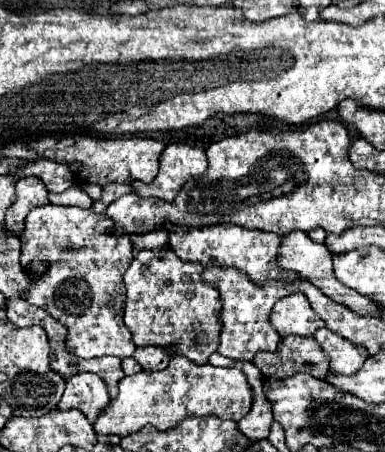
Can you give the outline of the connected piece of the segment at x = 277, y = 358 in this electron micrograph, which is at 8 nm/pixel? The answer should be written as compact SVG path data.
M298 335L284 337L274 353L258 353L252 363L262 371L264 377L276 379L296 373L308 373L322 379L330 367L330 359L320 349L316 339Z

